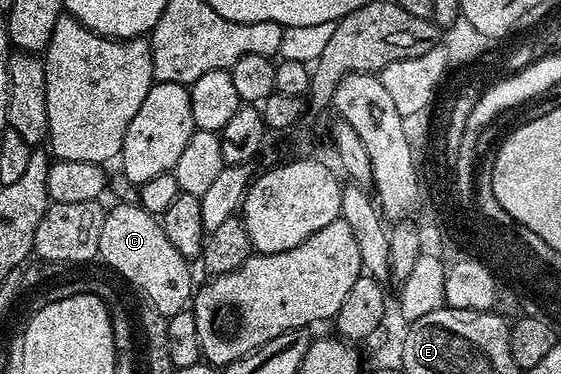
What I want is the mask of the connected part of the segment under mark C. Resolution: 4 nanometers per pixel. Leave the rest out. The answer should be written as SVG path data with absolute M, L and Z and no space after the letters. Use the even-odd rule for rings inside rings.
M139 203L116 205L105 212L98 257L118 276L125 277L137 289L140 297L151 299L166 318L189 308L194 296L189 258L174 251L159 220L153 214L147 213Z

